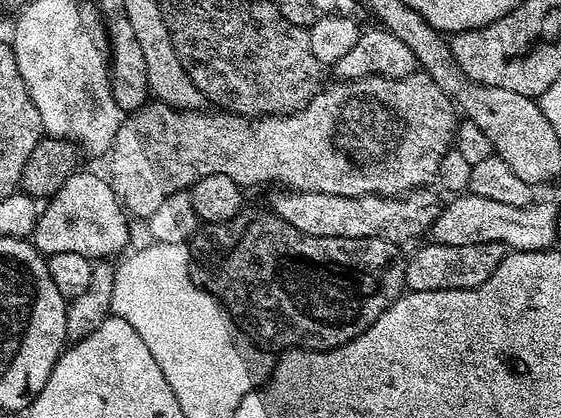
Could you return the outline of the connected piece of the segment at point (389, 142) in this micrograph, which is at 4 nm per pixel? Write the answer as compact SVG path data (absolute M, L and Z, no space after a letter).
M421 70L414 71L408 77L405 77L403 80L390 80L388 77L382 76L366 76L362 80L348 80L345 82L336 82L334 83L332 88L326 89L326 87L319 91L318 95L311 100L310 104L307 108L303 110L303 112L298 112L295 116L264 116L261 118L254 118L254 119L246 119L240 116L232 116L229 114L215 114L213 111L206 112L207 110L179 110L176 108L169 108L167 104L163 104L161 102L147 102L143 104L143 106L138 109L138 111L129 113L123 119L122 125L118 127L116 130L116 138L112 142L112 146L110 147L110 151L108 153L108 161L110 160L110 174L108 174L108 181L111 190L117 196L118 203L121 205L123 209L131 217L139 216L142 222L146 222L149 220L152 214L155 214L156 210L159 209L161 205L168 199L171 199L174 194L177 192L185 192L187 190L192 189L195 184L200 182L202 179L208 178L210 175L226 175L228 178L232 180L232 182L238 184L239 186L246 186L246 184L282 184L278 186L285 186L287 189L290 190L297 190L299 192L319 192L320 194L328 195L328 196L405 196L407 192L413 192L415 190L422 190L425 189L427 186L433 185L435 181L439 179L439 168L441 166L441 162L443 157L447 155L451 151L453 142L454 142L454 134L458 131L458 125L460 123L460 116L459 113L456 111L456 105L453 99L450 99L445 94L443 94L439 88L436 86L436 83L426 75L425 72Z

